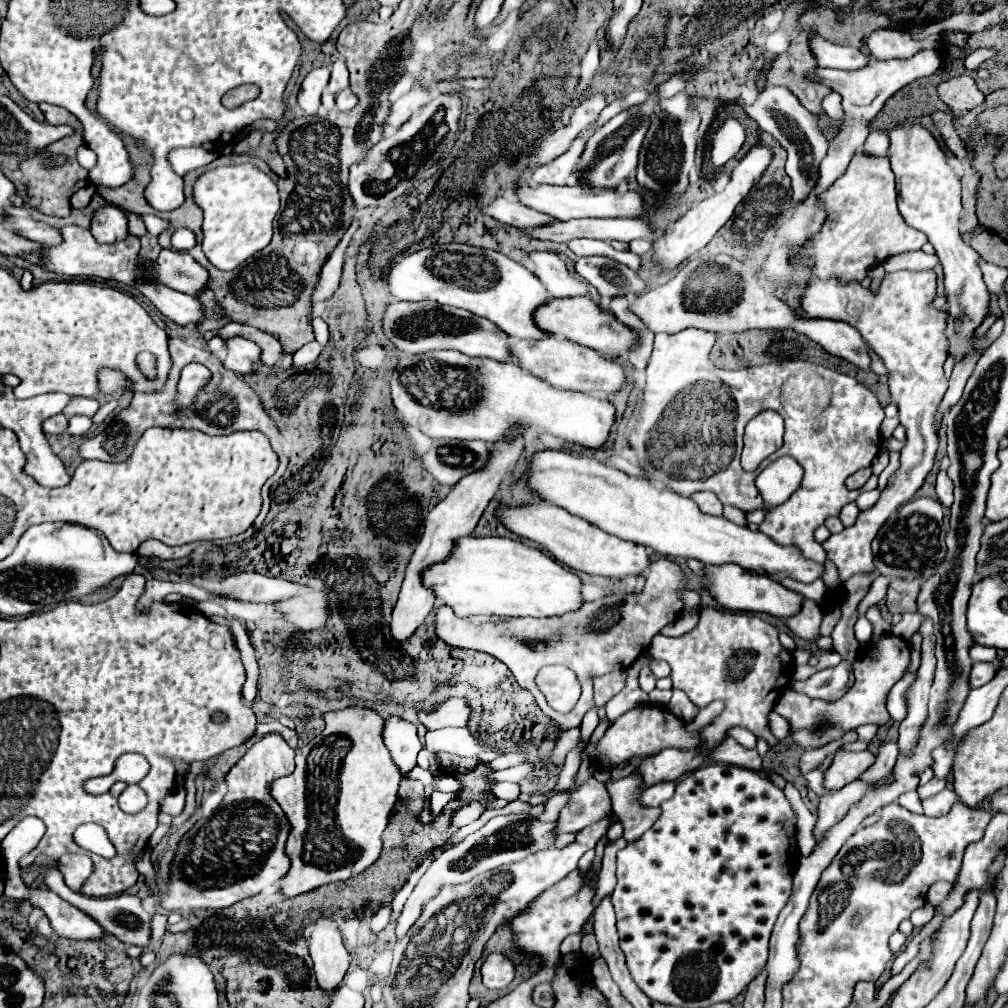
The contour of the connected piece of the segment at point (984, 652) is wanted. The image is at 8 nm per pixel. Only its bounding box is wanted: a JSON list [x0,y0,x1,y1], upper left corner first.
[970,644,998,662]

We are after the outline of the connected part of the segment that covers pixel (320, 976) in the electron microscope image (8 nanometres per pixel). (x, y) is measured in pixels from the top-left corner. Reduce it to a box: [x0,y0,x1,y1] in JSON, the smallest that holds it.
[310,918,350,990]

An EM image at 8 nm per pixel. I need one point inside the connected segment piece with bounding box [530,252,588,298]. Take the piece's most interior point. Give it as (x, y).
(560, 282)

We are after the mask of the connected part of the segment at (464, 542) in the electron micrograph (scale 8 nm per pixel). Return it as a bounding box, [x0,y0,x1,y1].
[422,538,584,618]

